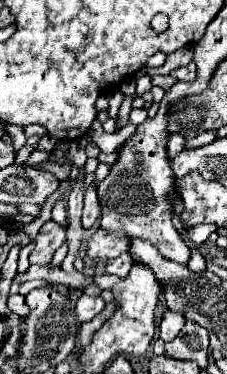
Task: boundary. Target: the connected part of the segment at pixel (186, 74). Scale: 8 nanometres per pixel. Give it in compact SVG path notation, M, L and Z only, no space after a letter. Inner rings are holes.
M190 63L190 65L186 65L186 67L174 69L172 75L174 75L176 79L180 79L180 81L194 81L194 77L196 77L196 65Z

